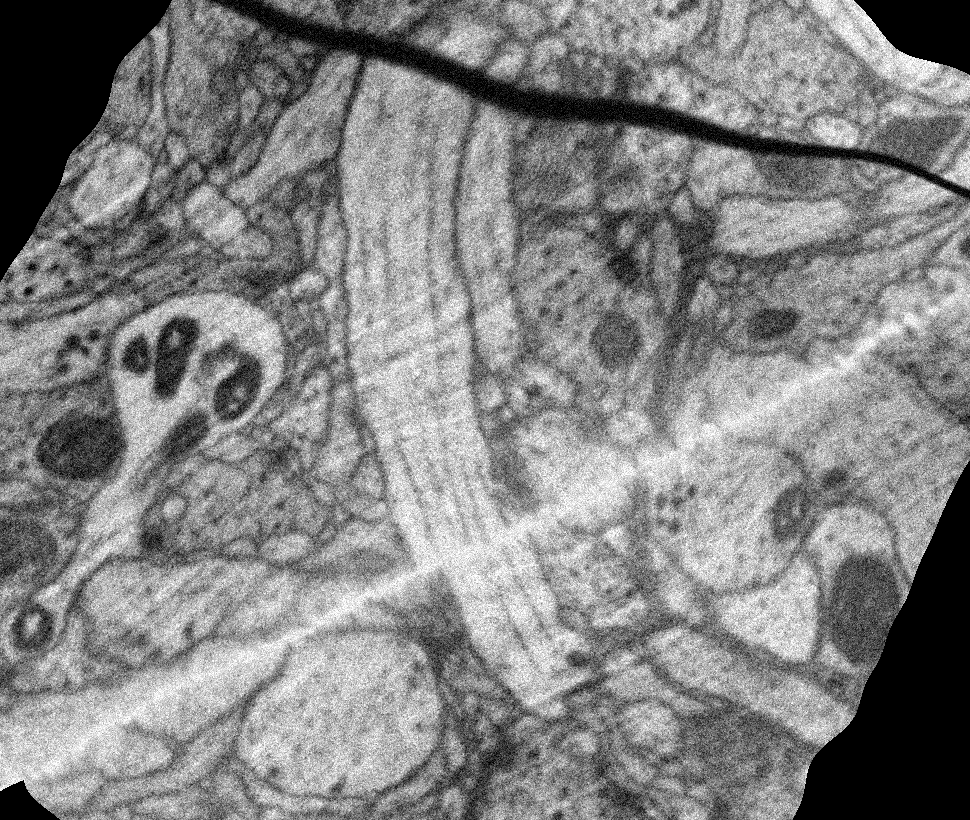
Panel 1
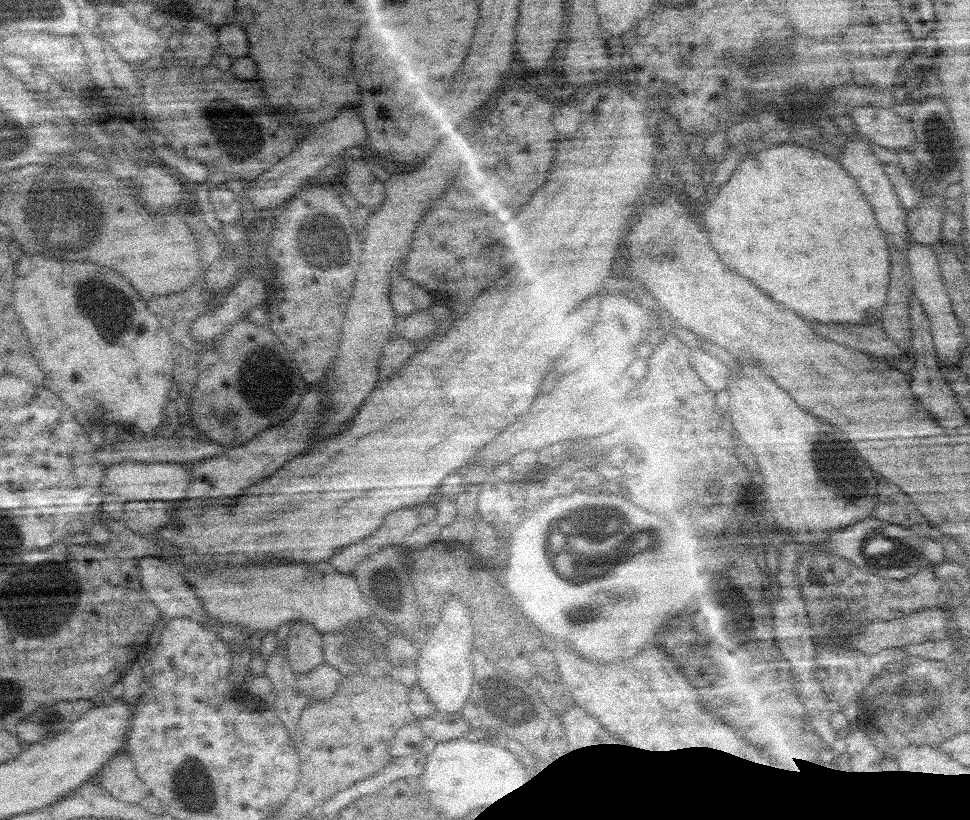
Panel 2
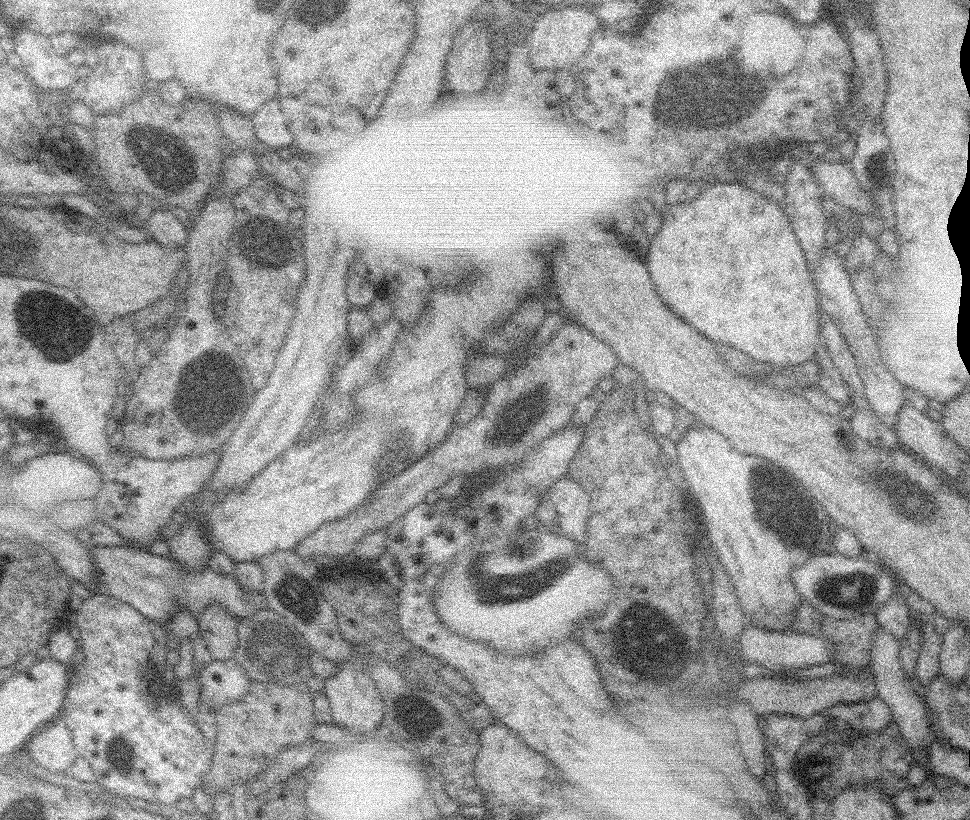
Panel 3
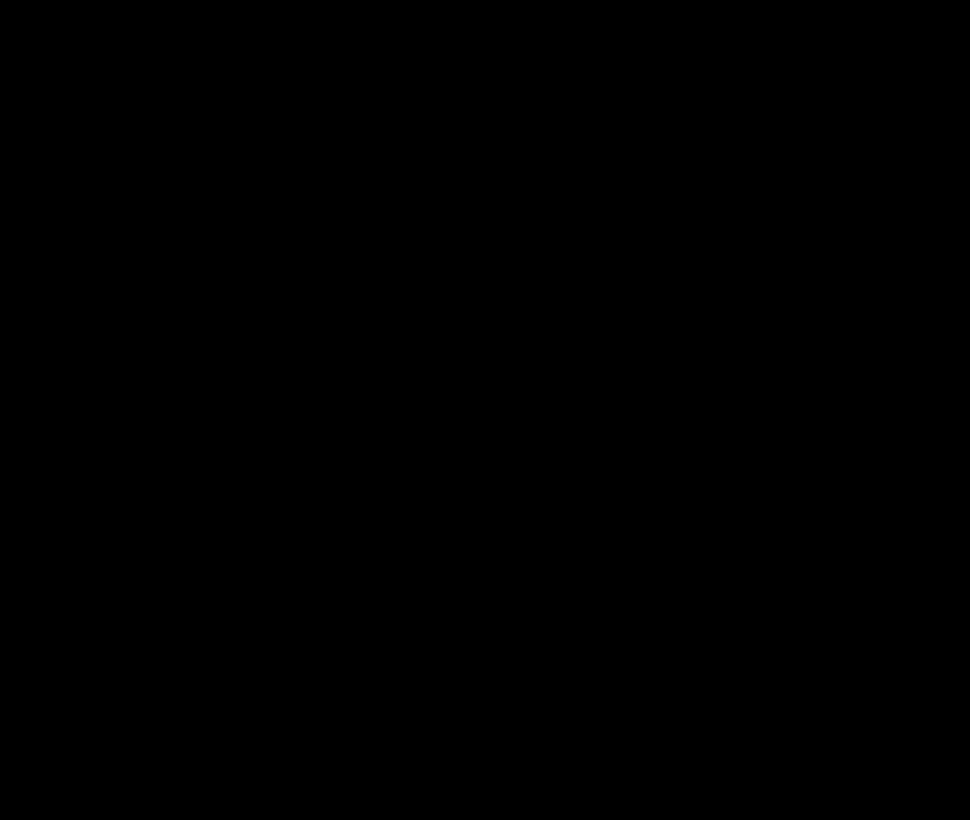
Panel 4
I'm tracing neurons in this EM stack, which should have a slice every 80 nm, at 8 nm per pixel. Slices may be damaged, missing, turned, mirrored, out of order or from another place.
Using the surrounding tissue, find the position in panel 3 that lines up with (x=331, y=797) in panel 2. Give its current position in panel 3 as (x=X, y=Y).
(x=243, y=788)

